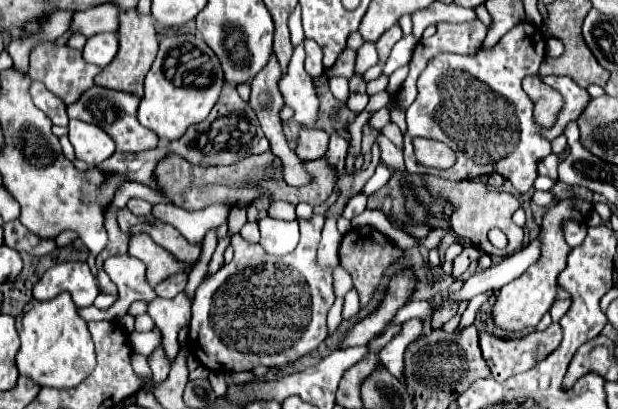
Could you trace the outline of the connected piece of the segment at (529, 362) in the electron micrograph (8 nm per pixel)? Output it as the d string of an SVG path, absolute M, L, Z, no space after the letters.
M552 323L546 331L532 331L522 339L502 341L488 333L480 333L480 349L498 382L507 380L507 374L526 371L545 359L560 343L562 329Z

